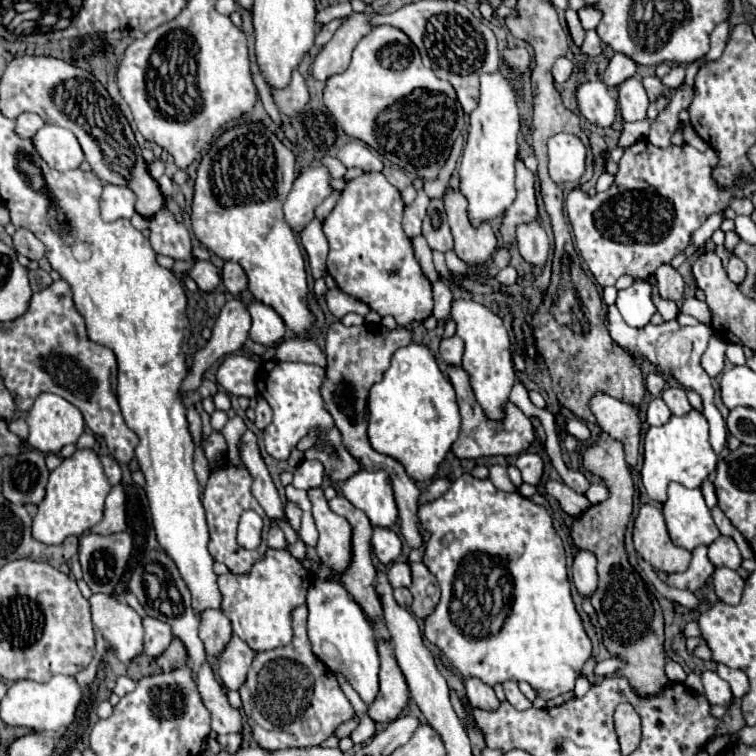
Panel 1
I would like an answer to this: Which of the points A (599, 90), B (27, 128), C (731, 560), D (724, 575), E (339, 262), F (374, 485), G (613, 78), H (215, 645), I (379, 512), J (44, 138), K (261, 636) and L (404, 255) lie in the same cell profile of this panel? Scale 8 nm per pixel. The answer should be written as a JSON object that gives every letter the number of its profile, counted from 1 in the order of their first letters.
{"A":1,"B":2,"C":3,"D":4,"E":5,"F":6,"G":7,"H":8,"I":6,"J":9,"K":10,"L":5}

